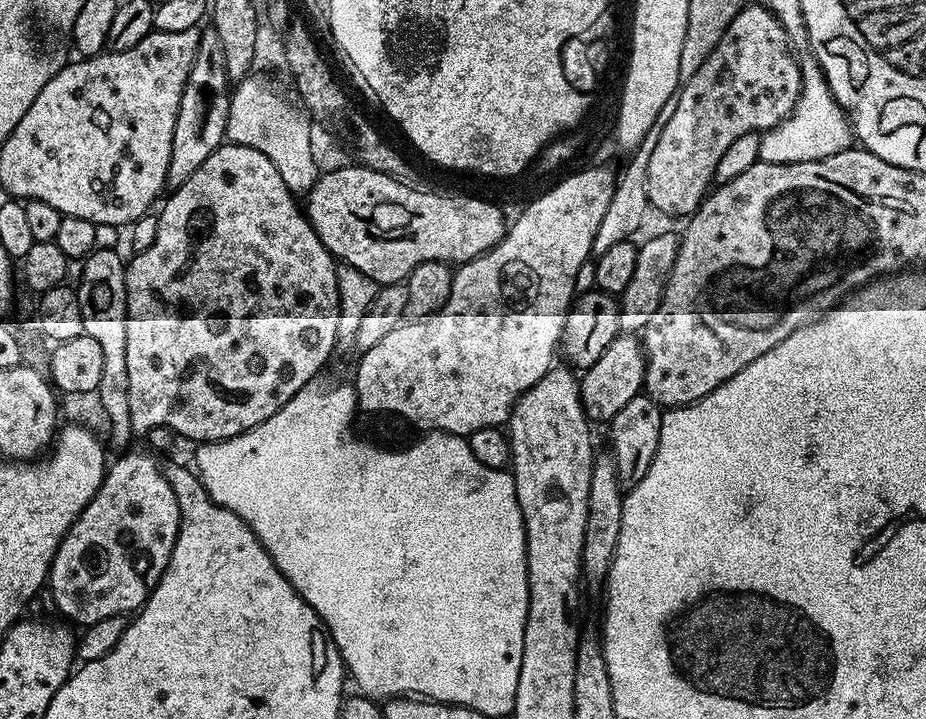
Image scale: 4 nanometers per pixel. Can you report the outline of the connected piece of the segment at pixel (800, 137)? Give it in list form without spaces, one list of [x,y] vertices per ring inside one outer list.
[[[811,54],[799,57],[800,62],[800,97],[794,106],[794,110],[780,124],[769,128],[760,138],[760,159],[775,164],[789,164],[790,162],[810,162],[821,160],[827,156],[833,156],[837,151],[846,150],[854,140],[852,125],[848,123],[848,117],[838,106],[833,98],[830,86],[826,82],[820,63]]]

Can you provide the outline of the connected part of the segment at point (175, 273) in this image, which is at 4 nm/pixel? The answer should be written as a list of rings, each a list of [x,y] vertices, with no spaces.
[[[225,142],[221,144],[218,150],[214,150],[214,154],[210,154],[210,158],[206,158],[206,162],[202,162],[196,173],[190,177],[190,182],[186,182],[181,188],[175,189],[171,193],[172,197],[164,204],[164,209],[158,212],[158,234],[154,234],[154,242],[145,252],[138,252],[133,255],[126,264],[126,290],[128,291],[128,317],[126,318],[126,374],[130,374],[130,422],[133,429],[137,433],[148,432],[153,430],[167,430],[169,433],[177,432],[180,436],[185,436],[188,440],[196,440],[195,442],[211,442],[213,440],[228,440],[231,436],[242,434],[246,430],[250,430],[254,426],[258,426],[262,422],[266,422],[266,418],[270,418],[282,406],[286,406],[286,402],[290,402],[294,398],[294,394],[298,394],[298,390],[302,390],[302,386],[306,386],[312,380],[317,379],[321,375],[320,367],[327,362],[332,356],[332,351],[338,347],[336,335],[338,334],[338,314],[340,313],[340,293],[336,285],[336,269],[337,261],[323,242],[318,238],[318,234],[314,230],[314,226],[308,221],[305,209],[296,205],[297,197],[293,195],[287,188],[283,176],[275,169],[269,158],[260,154],[258,150],[251,149],[249,146],[242,146]]]

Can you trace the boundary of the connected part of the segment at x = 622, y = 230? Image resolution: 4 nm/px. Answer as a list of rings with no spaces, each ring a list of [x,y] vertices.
[[[679,93],[670,96],[666,106],[658,112],[654,120],[654,126],[647,131],[646,138],[643,142],[631,151],[631,156],[626,169],[621,170],[617,177],[617,184],[615,192],[612,195],[610,206],[607,207],[606,215],[602,218],[602,226],[598,226],[598,231],[595,234],[594,241],[591,243],[591,257],[593,259],[600,259],[610,250],[615,243],[631,239],[632,234],[637,229],[637,225],[641,222],[641,217],[649,206],[649,190],[647,189],[647,171],[649,170],[650,154],[657,145],[658,139],[662,136],[662,130],[665,128],[667,122],[670,122],[671,115],[674,114],[678,108]]]

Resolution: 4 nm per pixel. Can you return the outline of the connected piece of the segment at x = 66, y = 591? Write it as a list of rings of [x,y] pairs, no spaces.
[[[132,451],[119,455],[122,457],[113,464],[111,461],[94,498],[60,540],[52,559],[48,579],[51,601],[73,625],[87,626],[139,609],[173,553],[180,529],[174,490],[152,457]]]

